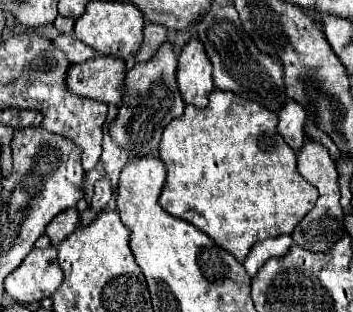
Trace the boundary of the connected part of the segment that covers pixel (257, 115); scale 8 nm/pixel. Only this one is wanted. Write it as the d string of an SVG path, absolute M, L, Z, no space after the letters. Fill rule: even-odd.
M215 88L207 108L195 108L189 104L185 106L183 116L173 118L163 130L159 158L165 162L167 180L159 196L159 204L171 216L187 220L203 230L221 248L243 262L257 242L291 234L317 202L317 188L297 172L295 156L295 150L289 148L277 132L277 114L257 102Z

